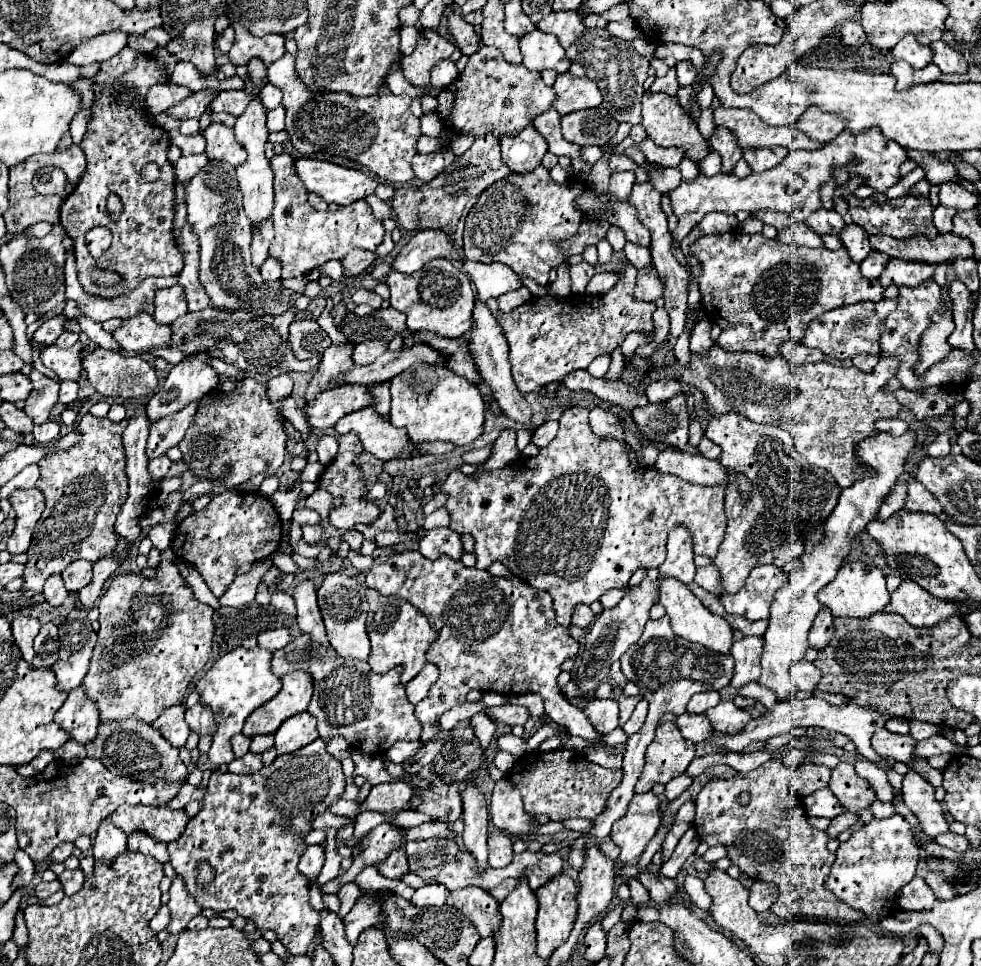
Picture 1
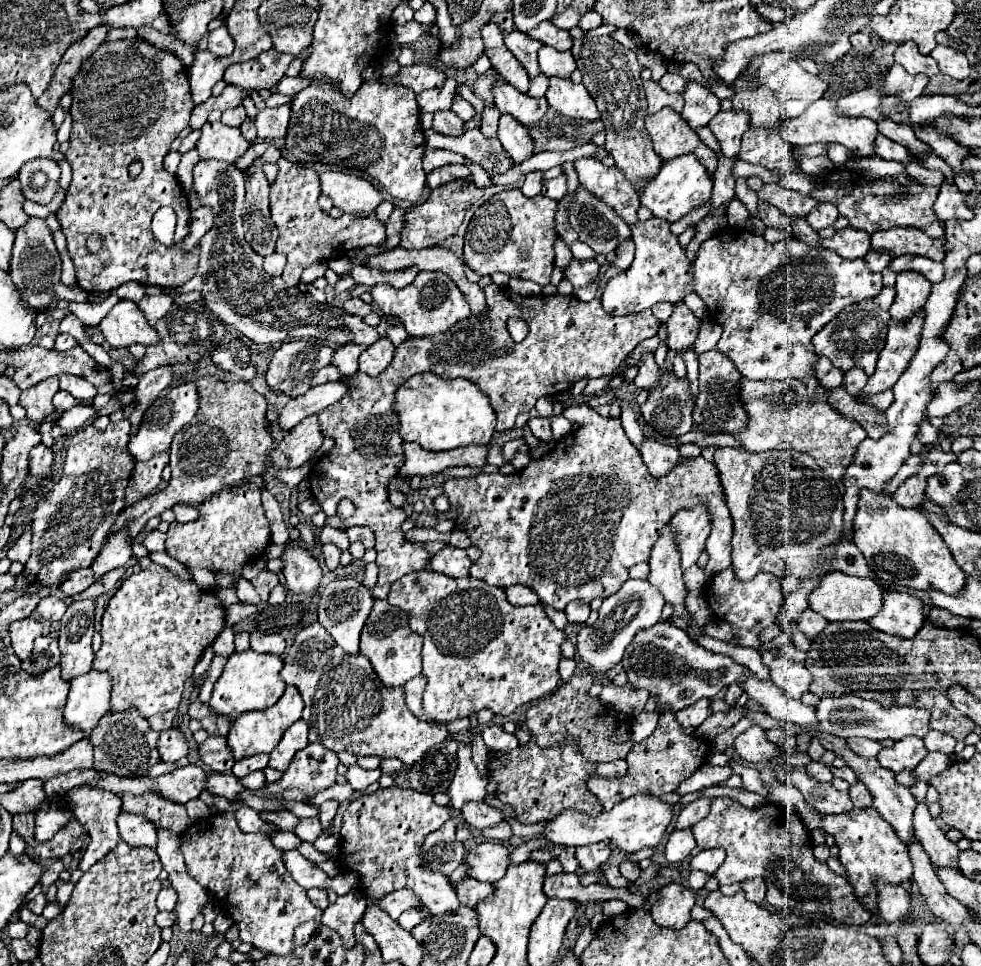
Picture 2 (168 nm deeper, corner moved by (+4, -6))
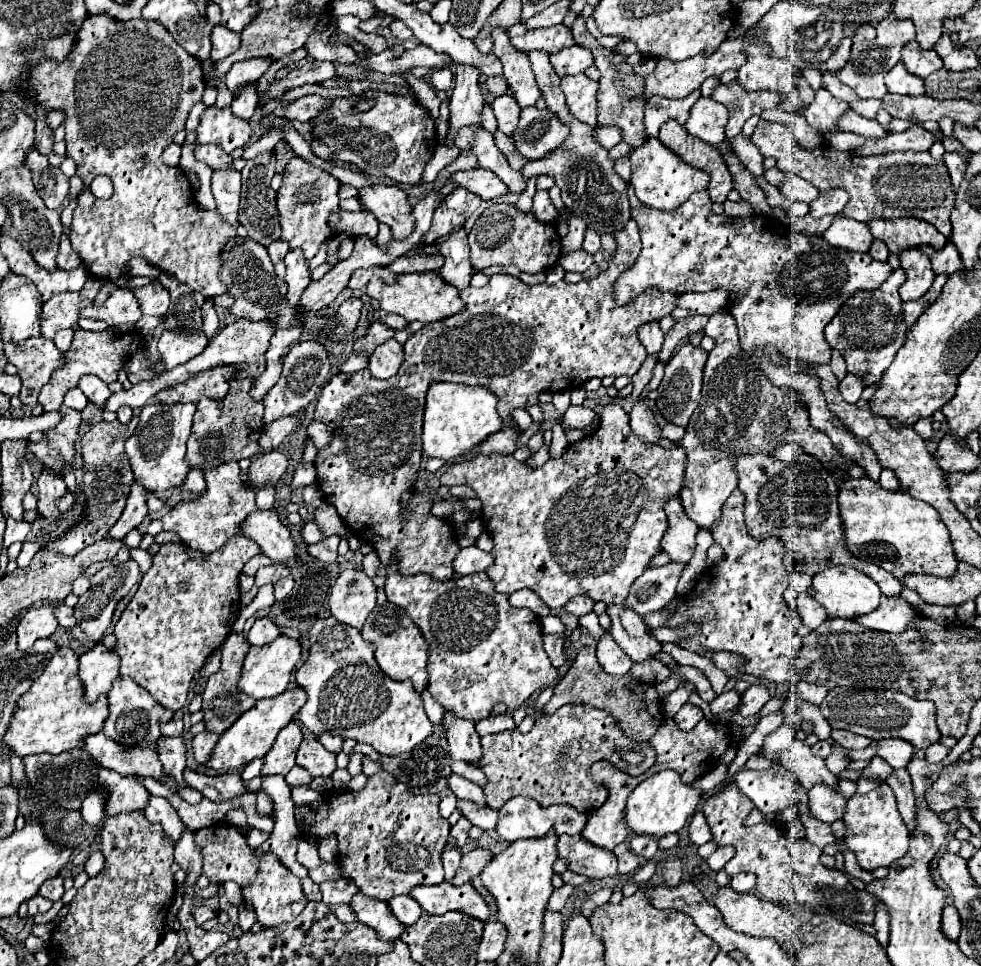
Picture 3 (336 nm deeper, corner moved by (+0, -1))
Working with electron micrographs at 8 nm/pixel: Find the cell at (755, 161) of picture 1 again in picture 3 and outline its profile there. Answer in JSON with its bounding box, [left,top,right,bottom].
[752,121,954,235]

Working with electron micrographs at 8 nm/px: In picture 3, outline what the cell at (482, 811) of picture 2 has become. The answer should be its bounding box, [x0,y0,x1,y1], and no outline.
[448,773,488,809]

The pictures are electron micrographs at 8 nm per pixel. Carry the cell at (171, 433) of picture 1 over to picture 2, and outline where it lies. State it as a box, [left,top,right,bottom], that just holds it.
[126,454,168,506]

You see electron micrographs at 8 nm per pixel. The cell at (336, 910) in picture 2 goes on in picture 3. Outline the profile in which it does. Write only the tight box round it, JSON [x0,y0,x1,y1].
[320,879,360,905]

